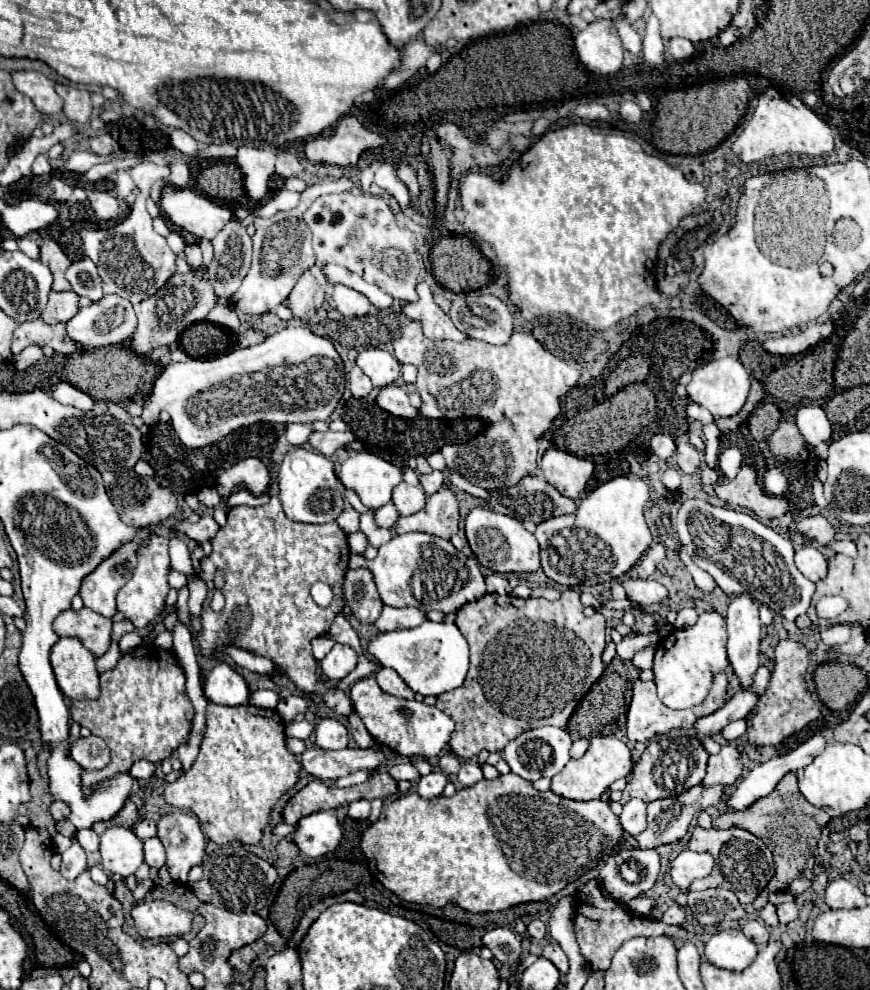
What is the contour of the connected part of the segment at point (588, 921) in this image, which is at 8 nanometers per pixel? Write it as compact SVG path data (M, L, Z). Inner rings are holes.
M590 880L588 884L580 886L576 890L576 896L580 896L578 908L576 908L576 920L574 920L574 934L580 948L580 954L584 956L586 964L592 970L608 970L610 960L614 952L622 946L622 942L636 938L636 936L668 936L668 938L680 938L686 940L688 932L682 926L668 926L662 920L634 916L624 904L614 902L610 896L606 896L598 884L598 880Z

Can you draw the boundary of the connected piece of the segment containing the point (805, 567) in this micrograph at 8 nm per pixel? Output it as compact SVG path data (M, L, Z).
M814 546L798 548L796 556L794 556L794 562L796 562L796 568L812 582L818 582L826 576L826 558Z

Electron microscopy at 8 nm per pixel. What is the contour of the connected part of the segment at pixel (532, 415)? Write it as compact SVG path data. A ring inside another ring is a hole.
M410 322L404 326L402 330L402 336L398 340L394 340L394 356L398 358L398 362L402 364L414 364L418 368L418 380L416 380L416 390L418 394L422 396L422 406L420 406L420 412L422 416L430 418L430 420L440 420L440 418L478 418L484 422L484 430L480 432L480 438L478 438L478 446L444 446L442 448L442 454L446 458L446 468L450 472L456 472L460 474L464 480L476 484L476 486L482 486L482 488L488 488L488 490L496 490L496 488L504 488L504 486L516 486L524 476L532 474L538 466L538 440L542 438L544 432L548 432L554 424L554 420L562 414L562 398L566 396L566 392L570 390L570 386L576 386L578 378L580 378L580 372L576 368L576 362L574 360L564 360L564 358L558 358L554 356L552 352L548 352L532 332L514 332L510 342L506 346L490 346L490 344L484 344L484 342L478 342L478 340L464 340L464 342L454 342L454 340L430 340L424 336L422 328L418 322Z

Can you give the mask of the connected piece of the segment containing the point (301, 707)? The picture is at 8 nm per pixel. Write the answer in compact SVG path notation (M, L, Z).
M288 696L288 698L280 698L280 702L276 704L274 710L278 712L278 716L284 722L290 722L290 720L294 720L294 716L298 712L306 712L308 710L308 702L302 696Z

